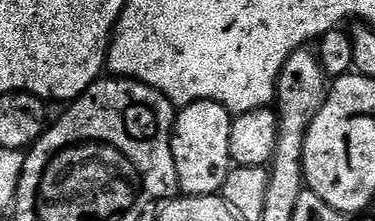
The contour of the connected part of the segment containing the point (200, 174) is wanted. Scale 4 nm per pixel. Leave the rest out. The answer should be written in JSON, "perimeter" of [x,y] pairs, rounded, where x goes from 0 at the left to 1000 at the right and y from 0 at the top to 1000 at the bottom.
{"perimeter":[[[528,457],[477,489],[459,566],[459,688],[477,860],[493,887],[584,882],[624,742],[613,710],[613,584],[624,525],[571,457]]]}

